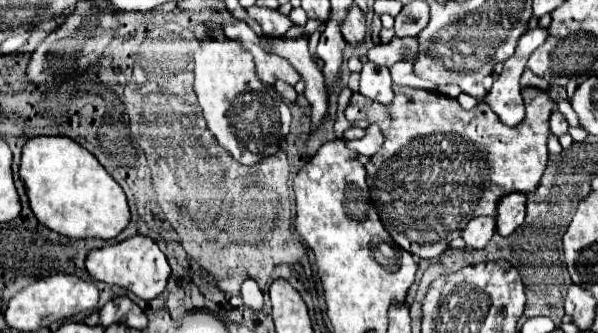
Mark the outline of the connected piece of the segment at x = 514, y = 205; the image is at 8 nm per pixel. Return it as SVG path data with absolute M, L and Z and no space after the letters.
M508 194L498 204L498 216L496 226L500 236L510 236L522 222L526 214L526 196L524 194Z

